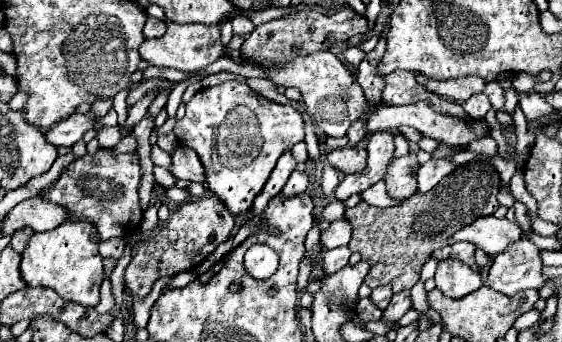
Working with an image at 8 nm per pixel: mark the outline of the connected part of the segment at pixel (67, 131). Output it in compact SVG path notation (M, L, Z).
M113 99L109 101L95 101L91 105L91 111L85 113L85 115L79 115L75 113L73 117L67 117L65 121L59 121L57 125L53 125L53 129L49 129L45 133L47 141L53 143L55 147L59 145L67 145L71 147L73 143L77 143L79 139L83 139L85 131L89 129L95 129L97 123L113 109Z

